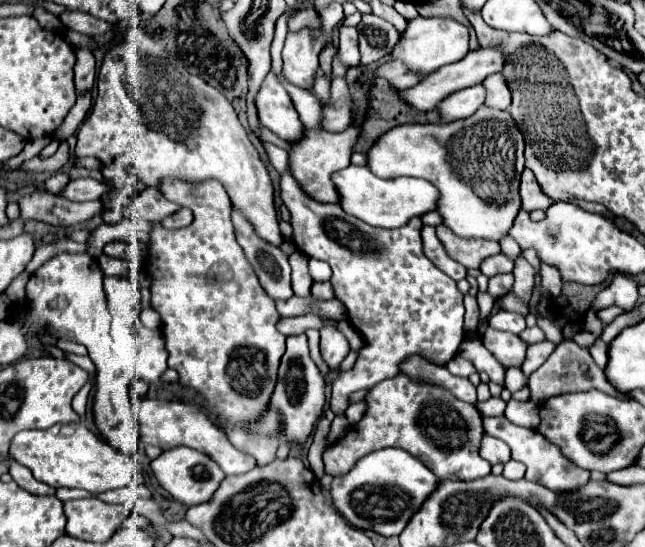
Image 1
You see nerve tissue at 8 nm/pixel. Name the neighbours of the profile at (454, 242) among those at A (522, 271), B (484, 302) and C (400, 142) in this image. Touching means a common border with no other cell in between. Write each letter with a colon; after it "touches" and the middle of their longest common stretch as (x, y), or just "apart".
A: apart
B: apart
C: touches (468, 237)

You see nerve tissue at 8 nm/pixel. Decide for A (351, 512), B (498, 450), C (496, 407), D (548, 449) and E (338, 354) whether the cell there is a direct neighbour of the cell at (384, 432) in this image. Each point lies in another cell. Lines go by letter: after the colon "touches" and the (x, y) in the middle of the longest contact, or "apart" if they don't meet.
A: touches (393, 447)
B: touches (479, 453)
C: touches (478, 410)
D: touches (482, 426)
E: apart

